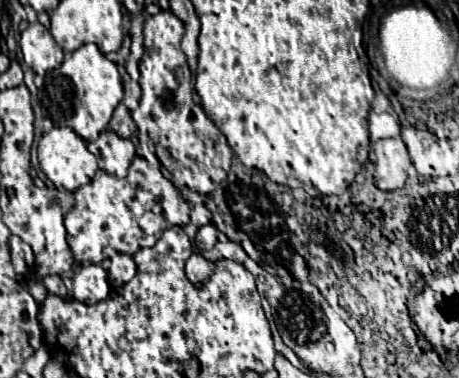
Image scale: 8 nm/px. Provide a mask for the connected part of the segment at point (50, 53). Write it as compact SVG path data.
M40 22L30 24L22 32L20 48L22 48L26 64L40 76L58 68L64 60L64 52L56 46L48 28L44 28Z

